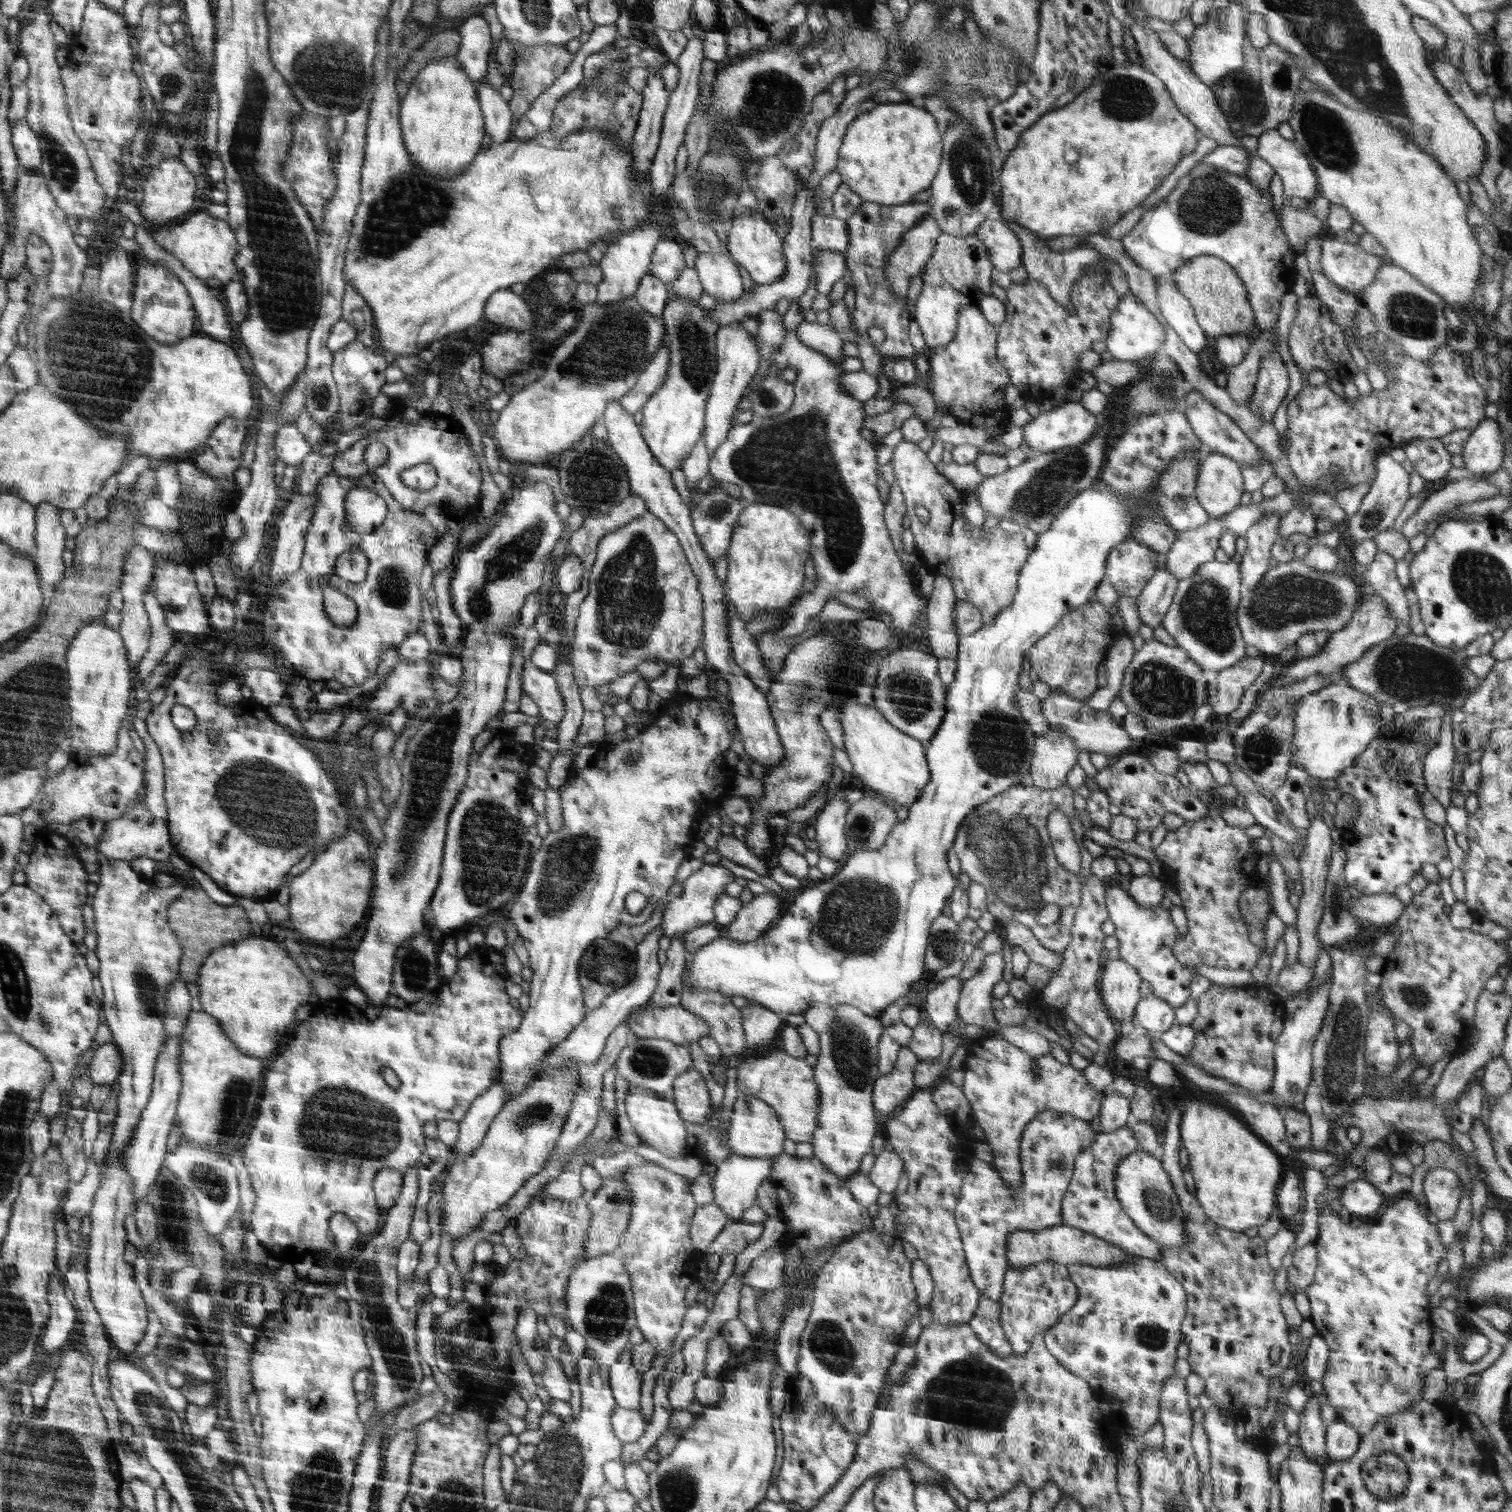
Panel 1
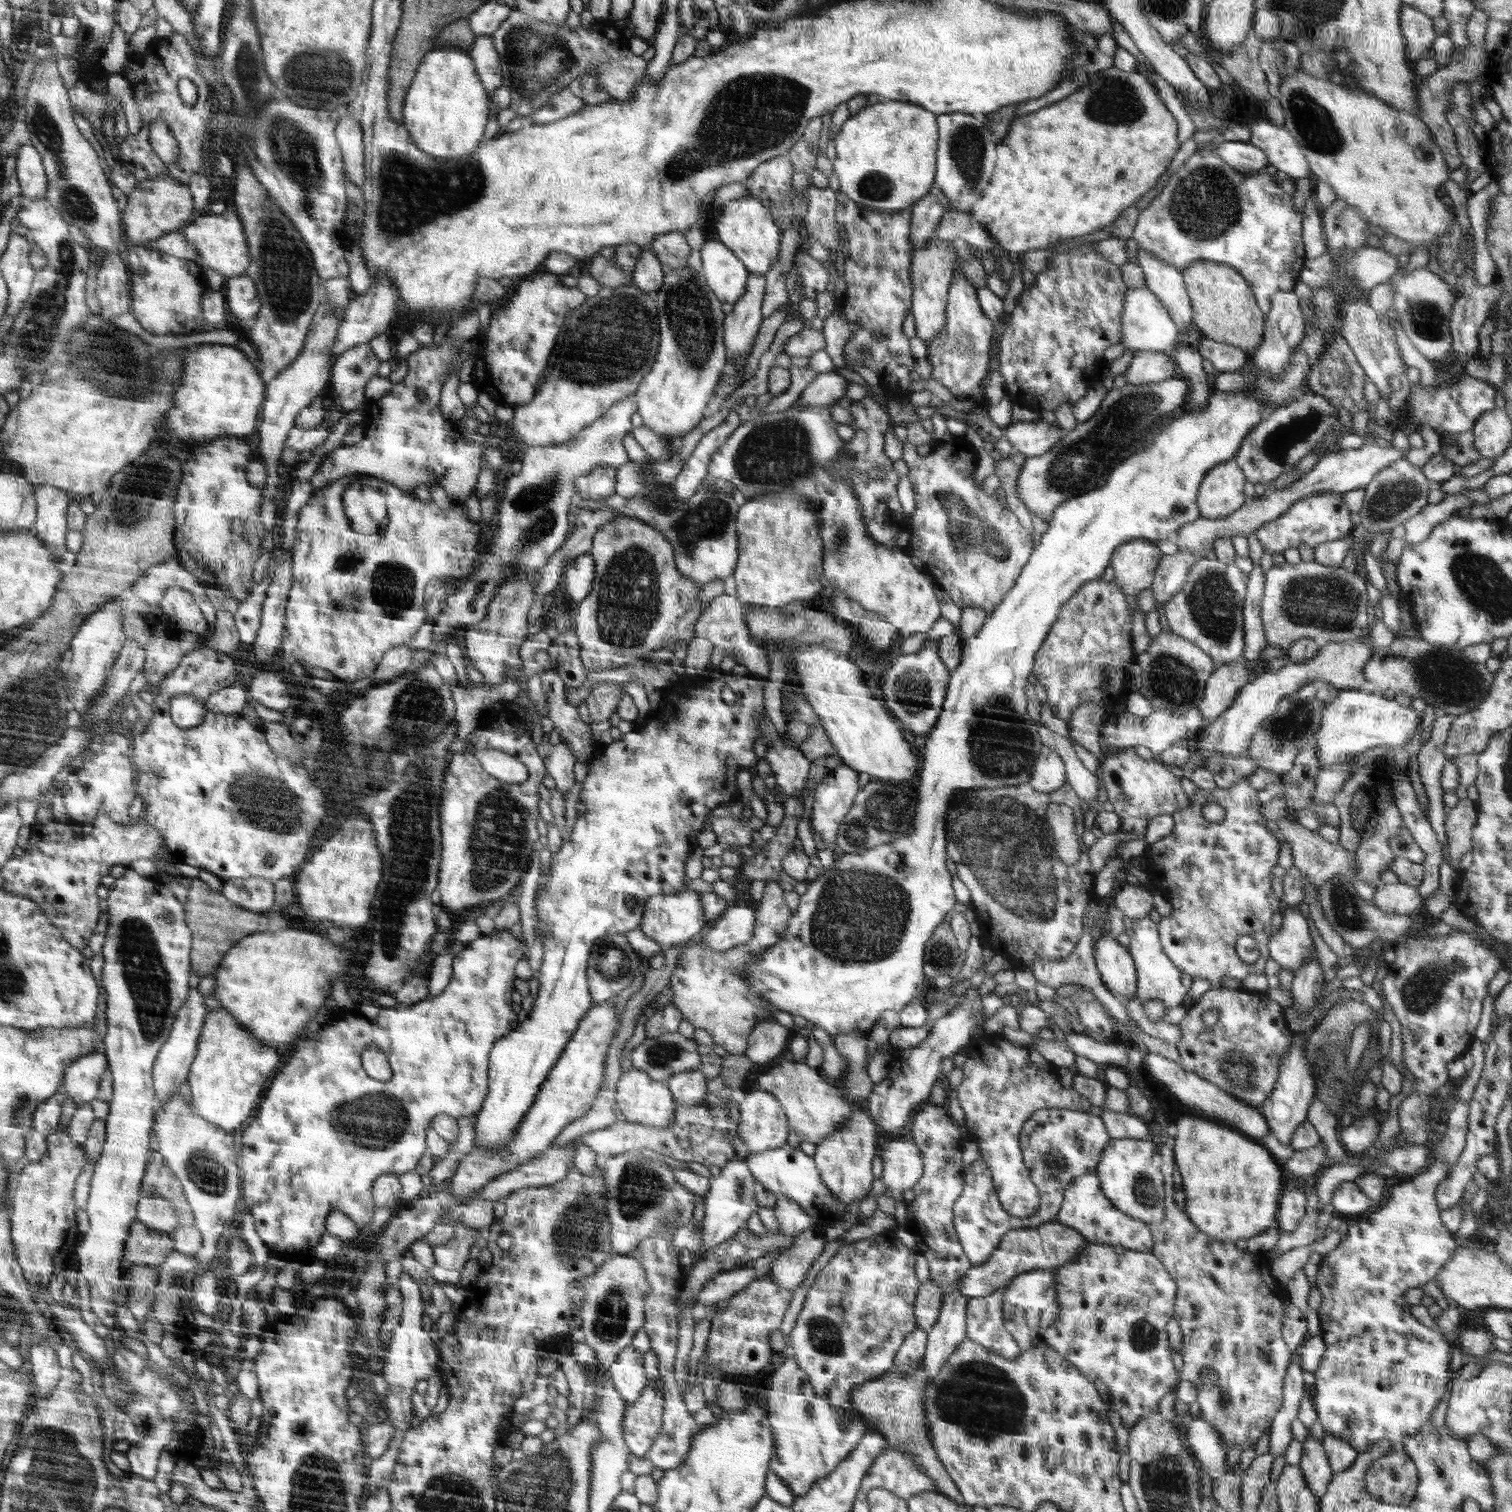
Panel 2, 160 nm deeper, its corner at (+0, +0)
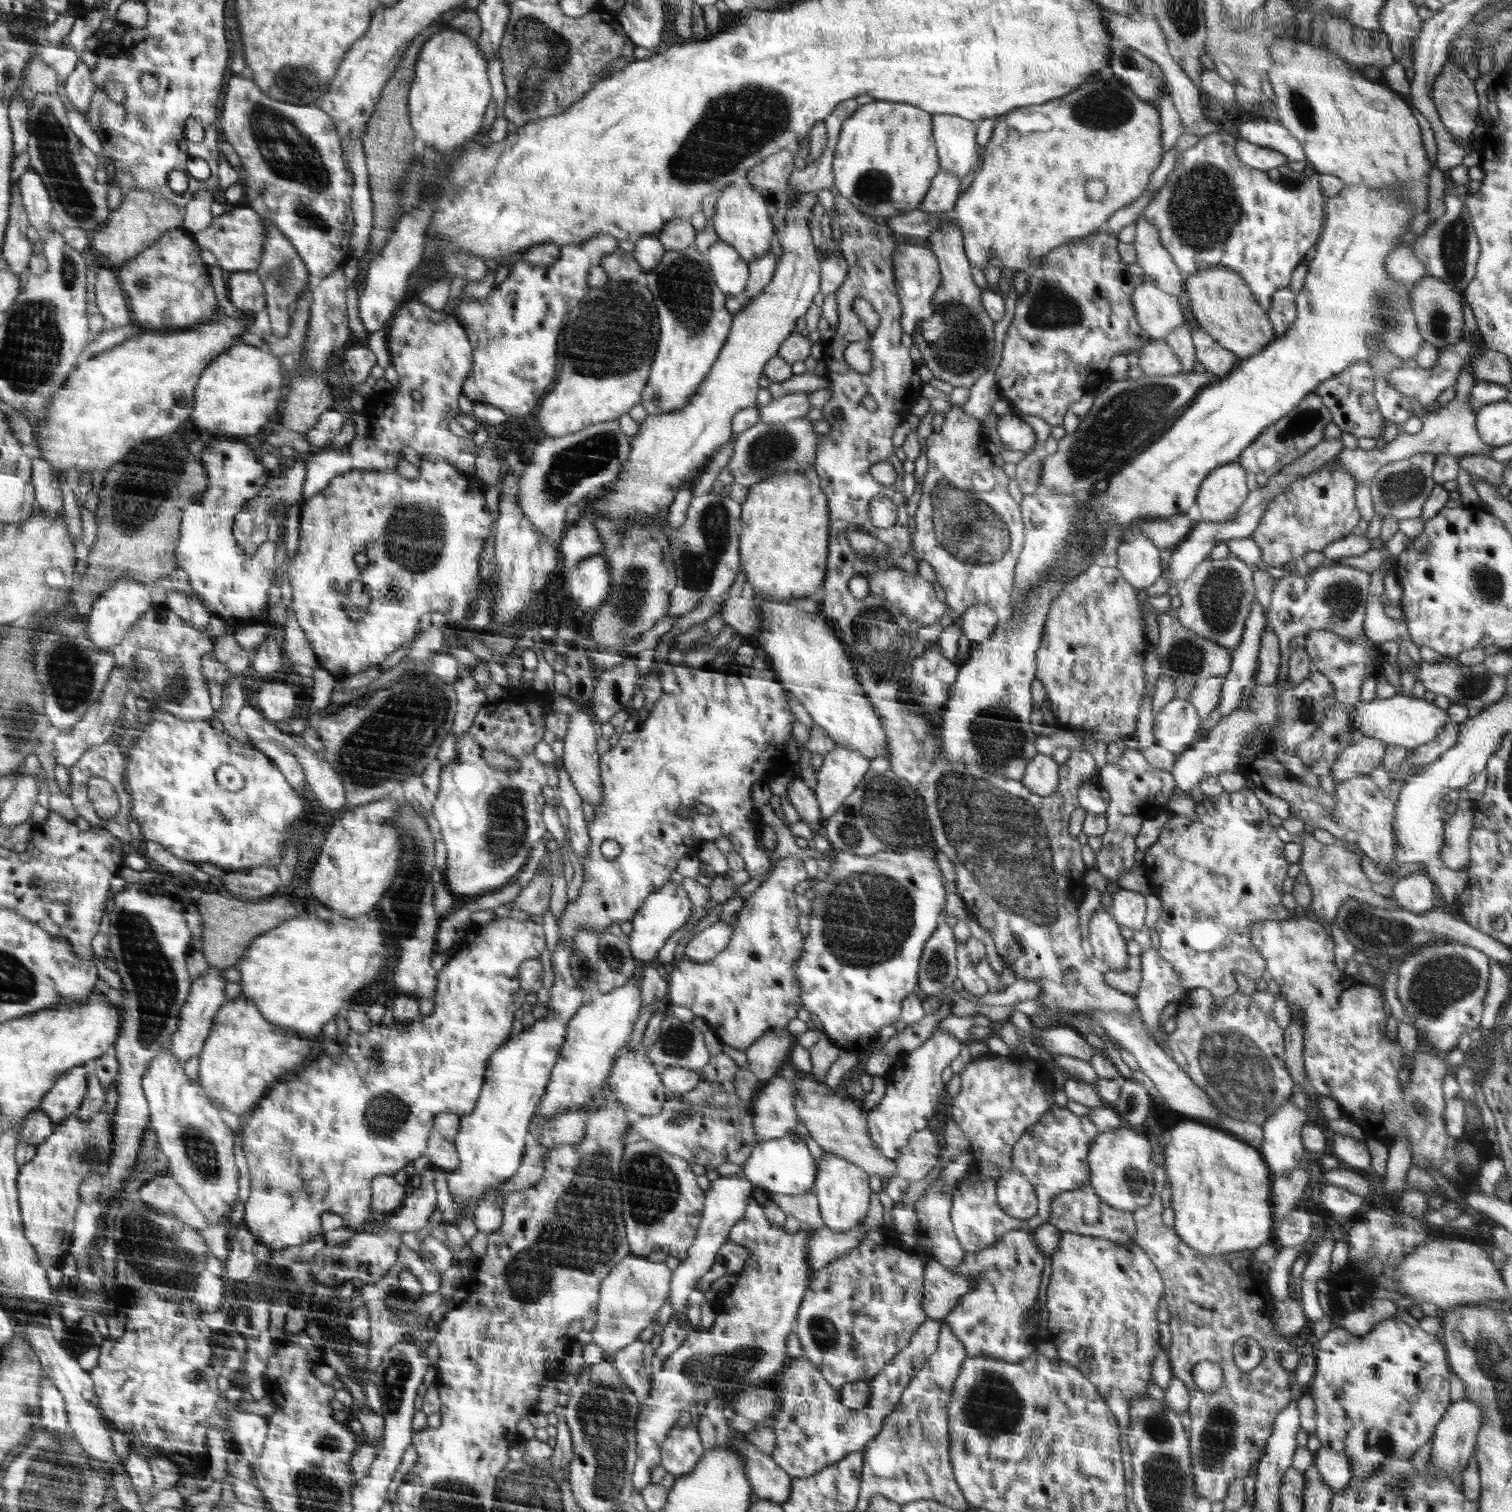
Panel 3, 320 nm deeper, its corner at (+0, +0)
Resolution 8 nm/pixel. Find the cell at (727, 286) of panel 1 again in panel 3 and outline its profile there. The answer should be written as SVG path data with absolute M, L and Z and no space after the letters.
M718 241L705 253L718 288L729 297L740 297L748 283L749 266L732 245Z

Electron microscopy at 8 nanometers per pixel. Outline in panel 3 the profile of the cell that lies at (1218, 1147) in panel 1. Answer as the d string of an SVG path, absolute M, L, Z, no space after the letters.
M1180 1122L1171 1131L1170 1143L1165 1148L1167 1184L1171 1190L1174 1211L1174 1231L1194 1251L1210 1255L1224 1255L1240 1251L1254 1251L1273 1240L1273 1211L1271 1208L1272 1171L1259 1149L1218 1128L1200 1126L1194 1122Z

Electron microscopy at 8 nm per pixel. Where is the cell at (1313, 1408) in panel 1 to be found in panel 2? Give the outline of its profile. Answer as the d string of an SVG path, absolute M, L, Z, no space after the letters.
M1310 1431L1308 1439L1303 1443L1299 1467L1302 1469L1308 1488L1317 1500L1320 1500L1326 1492L1333 1472L1321 1441L1316 1441Z

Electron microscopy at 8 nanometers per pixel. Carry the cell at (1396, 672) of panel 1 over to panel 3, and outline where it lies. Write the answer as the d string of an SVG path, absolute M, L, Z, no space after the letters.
M1456 658L1446 659L1442 663L1422 661L1418 667L1418 676L1426 688L1436 696L1442 695L1449 698L1451 704L1462 703L1470 713L1478 713L1484 707L1491 705L1505 696L1507 680L1505 675L1490 672L1482 663L1474 666L1460 664Z

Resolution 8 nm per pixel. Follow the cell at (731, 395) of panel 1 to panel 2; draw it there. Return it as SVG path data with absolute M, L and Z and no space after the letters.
M750 273L746 292L734 303L734 310L724 321L724 348L727 348L727 364L736 358L749 358L754 350L758 330L763 322L762 302L765 295L766 277Z

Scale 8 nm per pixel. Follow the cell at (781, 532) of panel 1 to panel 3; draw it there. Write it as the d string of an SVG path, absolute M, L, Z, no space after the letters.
M808 469L803 473L780 473L748 488L746 501L741 504L739 566L746 572L748 584L752 585L755 592L754 596L792 603L792 598L807 599L818 588L822 588L829 551L829 524L826 494L815 469Z

